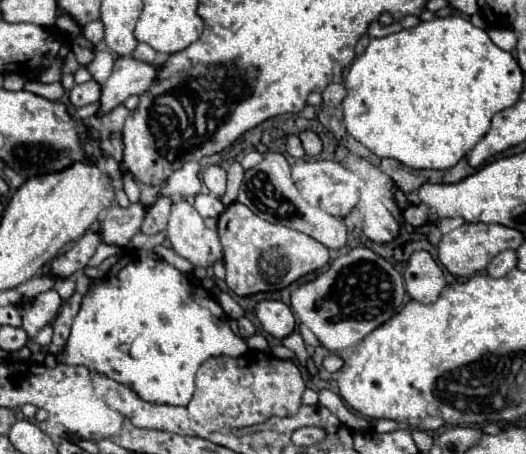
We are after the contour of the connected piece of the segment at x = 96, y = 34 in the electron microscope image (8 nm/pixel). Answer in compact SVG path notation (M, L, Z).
M101 21L87 23L87 25L83 27L83 35L85 35L85 39L89 39L93 45L97 45L97 43L103 39L103 25L101 25Z

